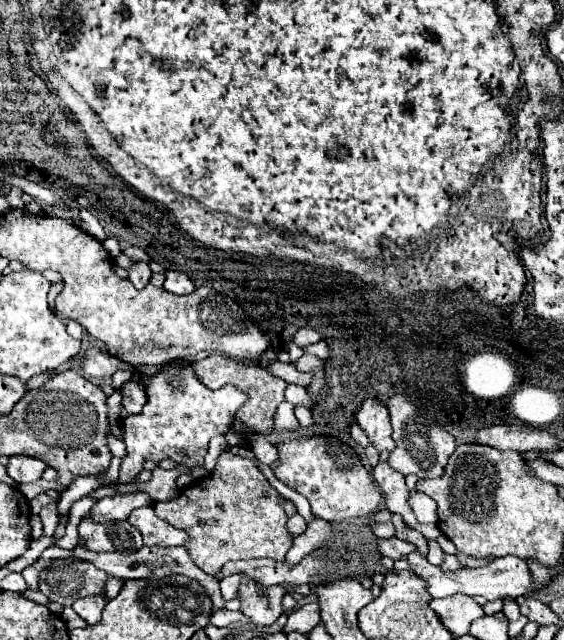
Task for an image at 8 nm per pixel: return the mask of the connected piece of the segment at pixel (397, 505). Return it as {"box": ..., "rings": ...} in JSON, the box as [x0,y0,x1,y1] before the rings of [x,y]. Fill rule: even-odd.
{"box":[373,461,441,539],"rings":[[[387,461],[377,463],[377,467],[373,469],[373,479],[377,481],[379,489],[383,491],[385,505],[387,505],[387,509],[391,513],[401,513],[409,527],[423,533],[428,539],[436,539],[441,534],[437,523],[431,523],[430,528],[425,528],[415,519],[415,513],[413,513],[413,509],[409,505],[409,495],[411,493],[409,493],[407,485],[405,485],[405,477],[399,471],[391,469]]]}

